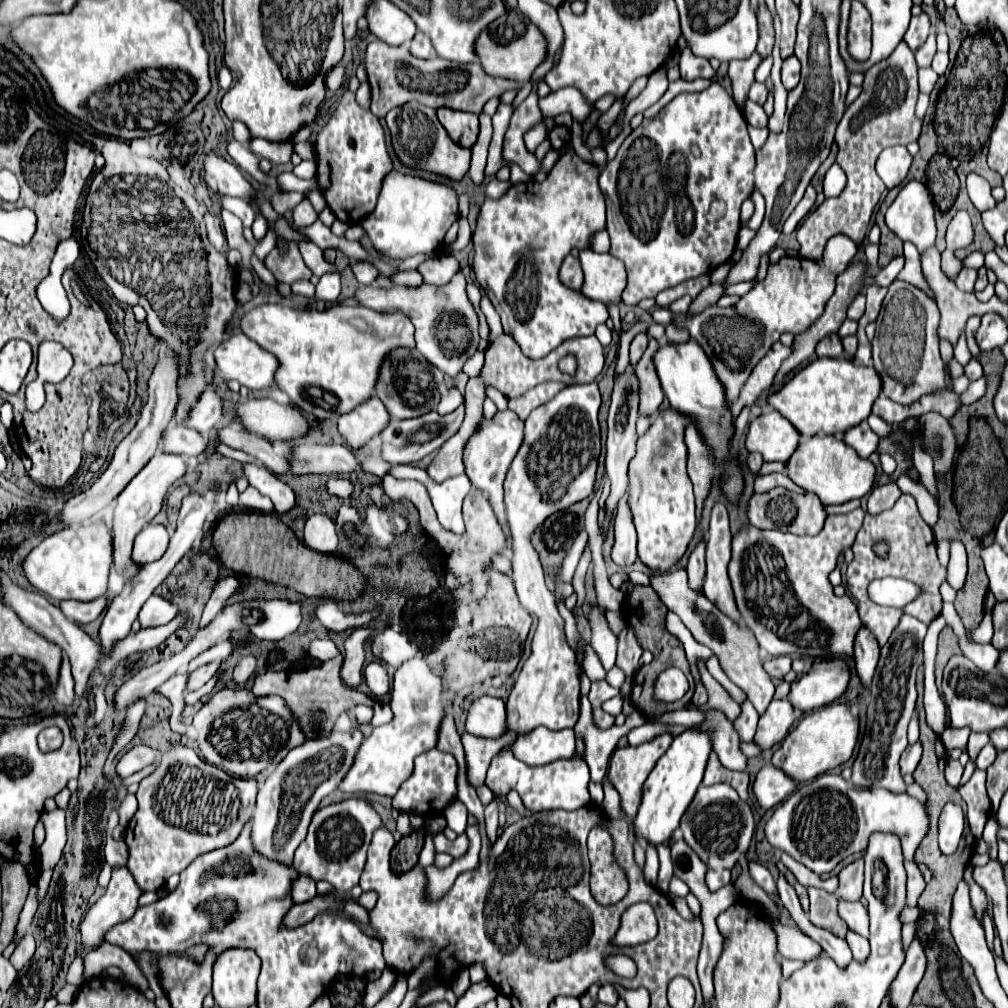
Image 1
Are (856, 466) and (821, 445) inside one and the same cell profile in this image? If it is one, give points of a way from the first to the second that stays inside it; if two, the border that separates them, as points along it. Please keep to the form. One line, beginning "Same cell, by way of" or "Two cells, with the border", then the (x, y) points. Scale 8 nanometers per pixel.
Same cell, by way of (839, 452)

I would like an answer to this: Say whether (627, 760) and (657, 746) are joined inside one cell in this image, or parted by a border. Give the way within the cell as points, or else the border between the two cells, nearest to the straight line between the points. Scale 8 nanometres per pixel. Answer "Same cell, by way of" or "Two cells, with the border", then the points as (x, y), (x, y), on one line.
Same cell, by way of (639, 754)

